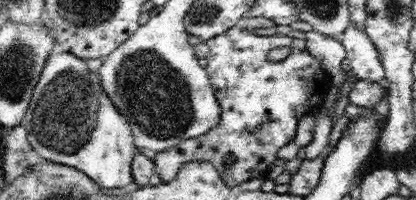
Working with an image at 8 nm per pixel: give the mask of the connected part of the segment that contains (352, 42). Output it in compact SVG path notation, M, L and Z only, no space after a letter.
M349 24L341 40L346 60L357 78L380 82L386 75L379 50L371 38Z

